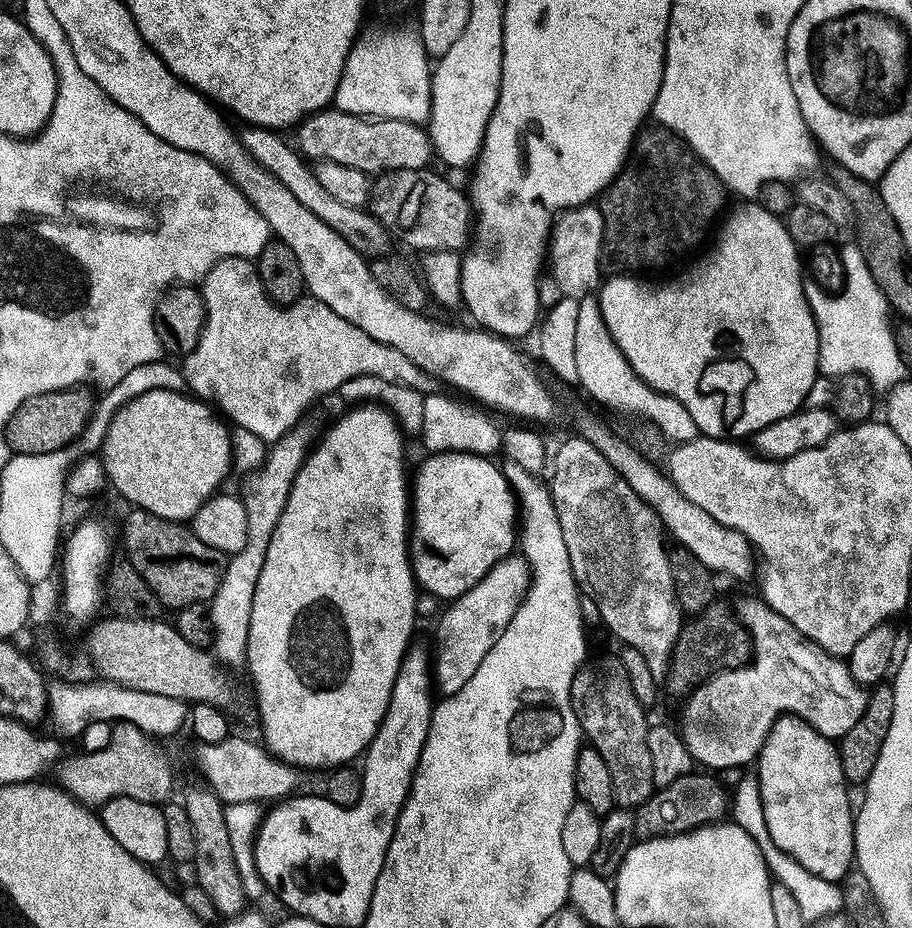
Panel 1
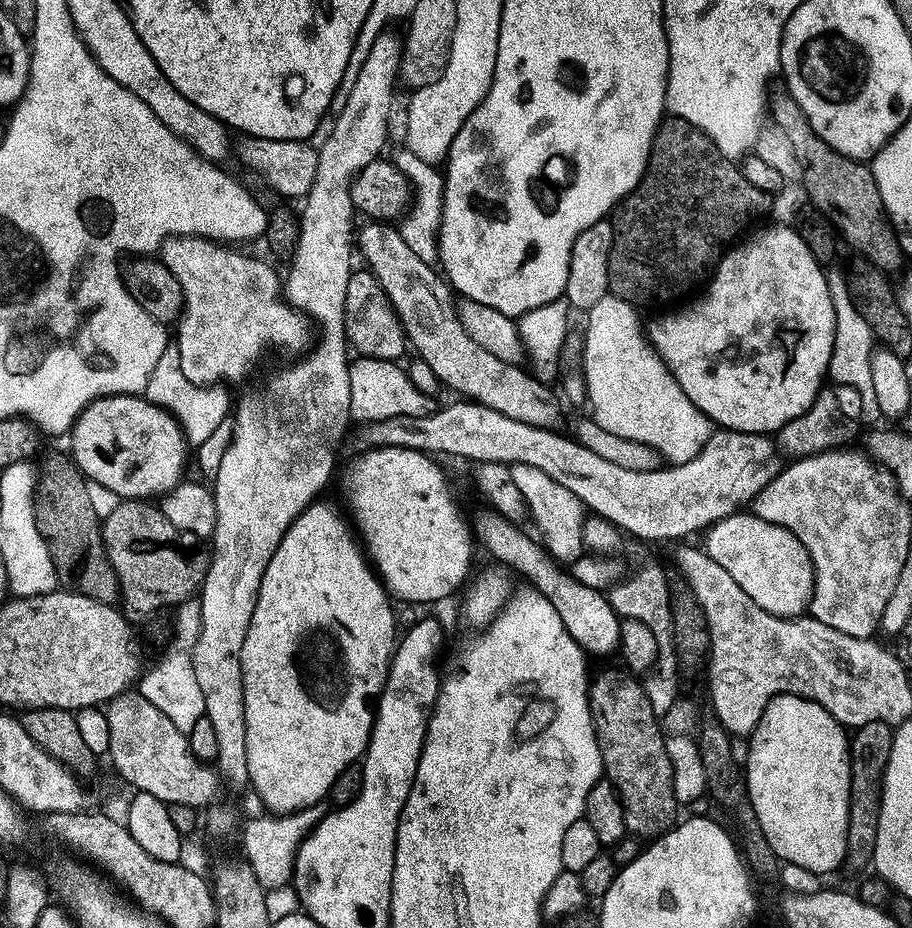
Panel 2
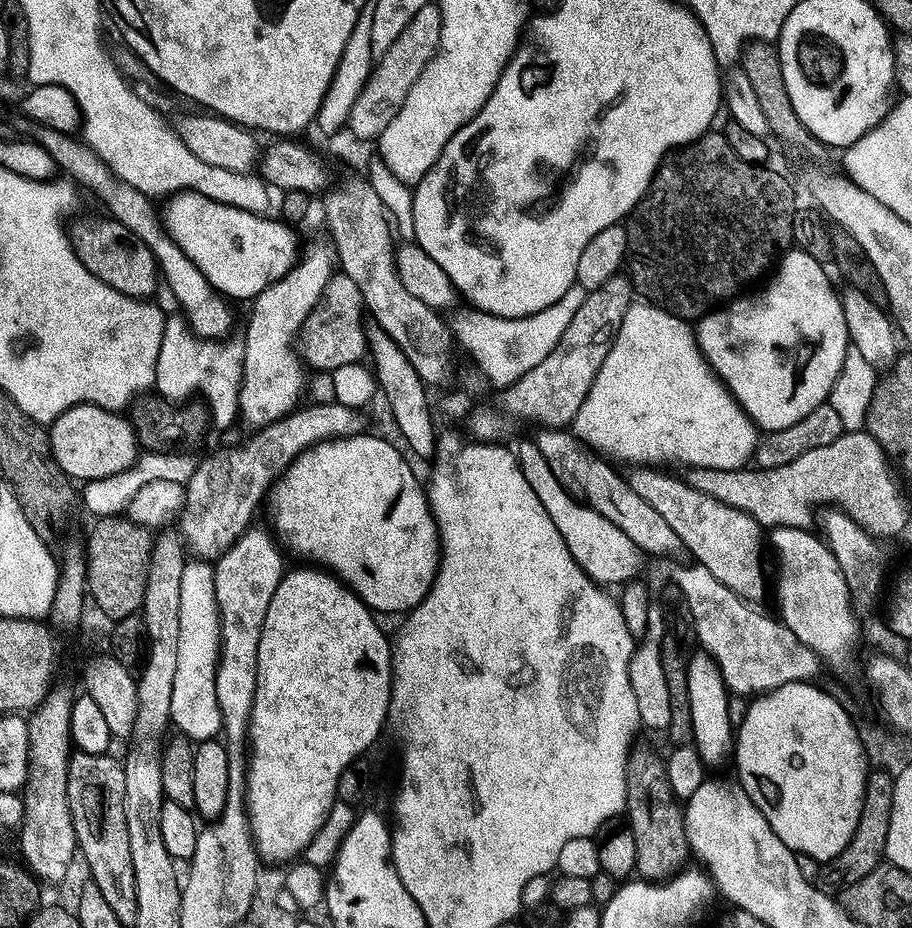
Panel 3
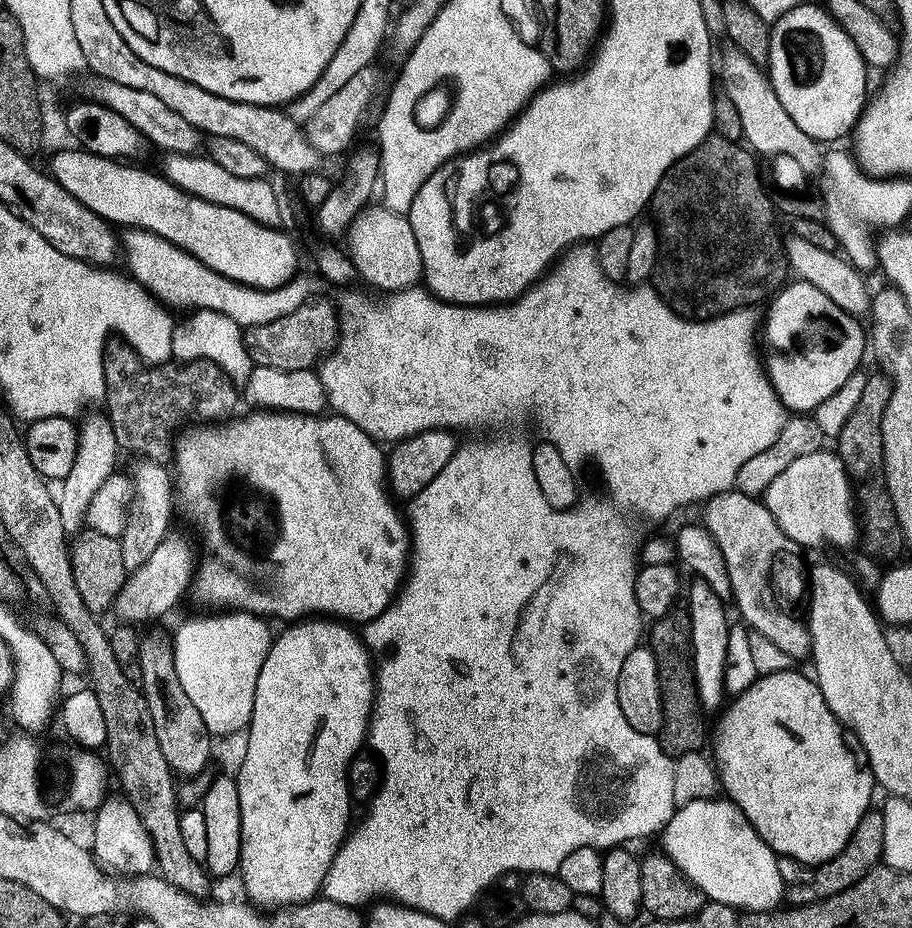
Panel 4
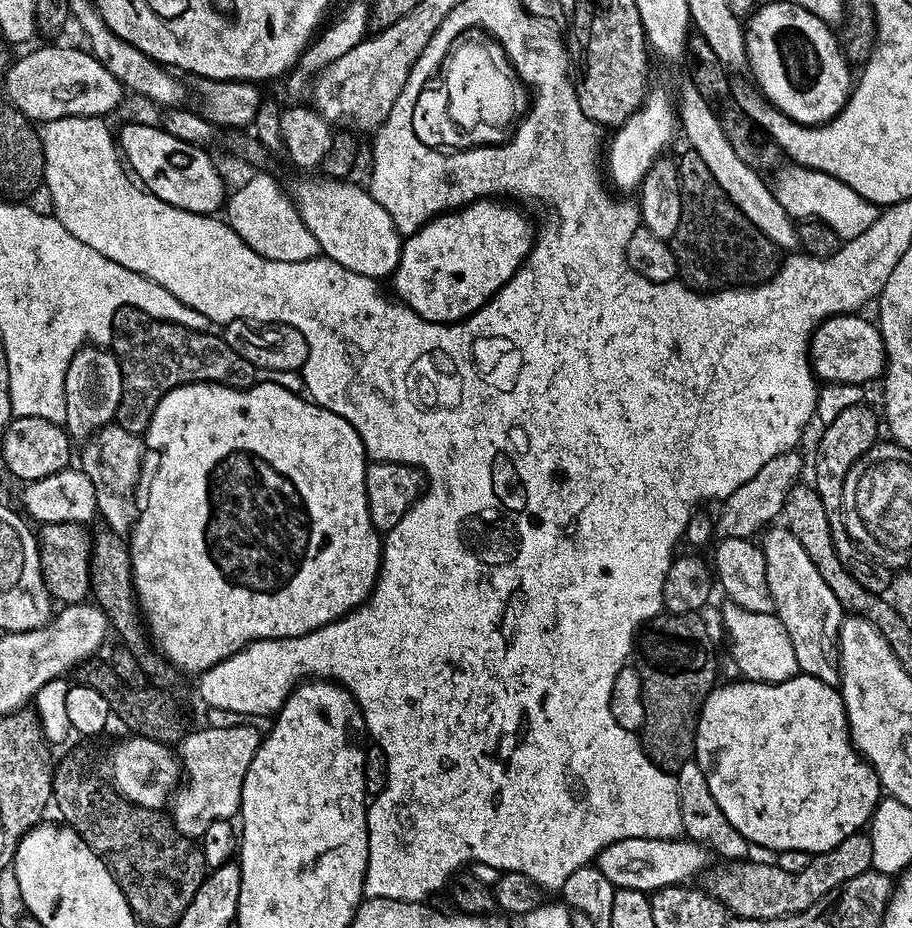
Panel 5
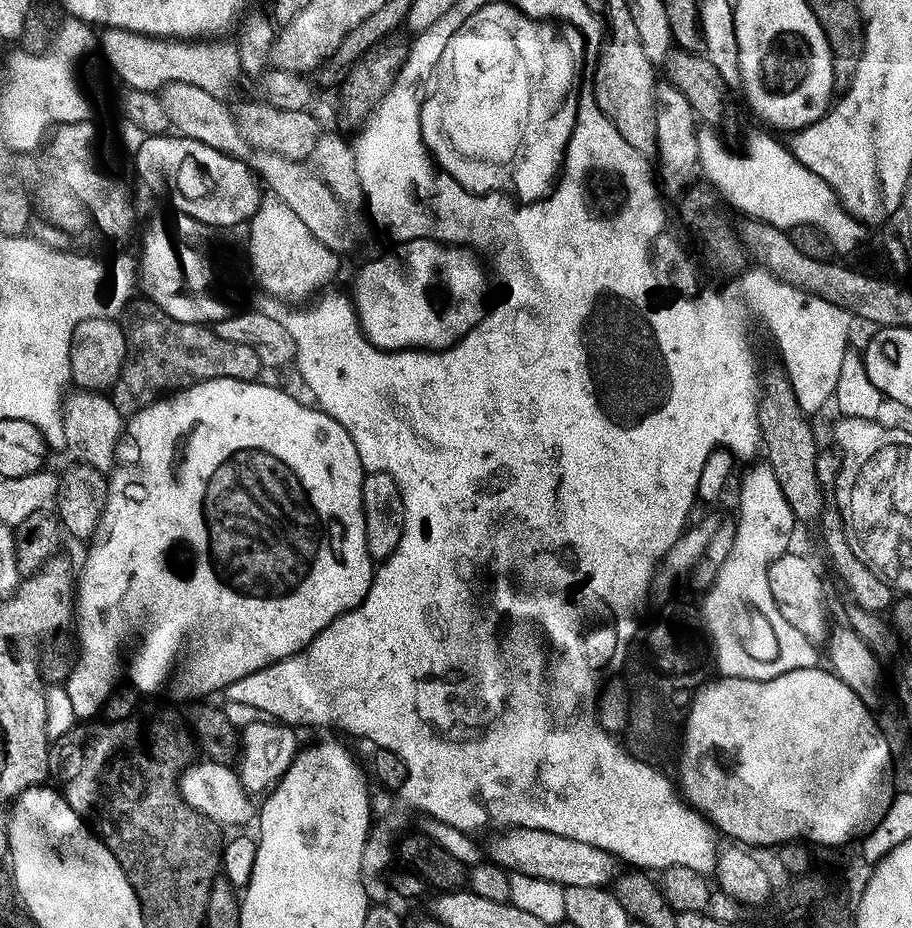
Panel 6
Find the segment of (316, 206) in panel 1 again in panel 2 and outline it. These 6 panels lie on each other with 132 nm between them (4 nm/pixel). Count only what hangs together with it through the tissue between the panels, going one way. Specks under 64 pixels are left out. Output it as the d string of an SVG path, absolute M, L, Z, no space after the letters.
M369 221L364 224L361 230L359 227L356 234L359 255L361 252L367 262L365 265L386 293L411 349L413 346L431 372L450 389L460 393L457 395L486 405L514 420L540 428L559 427L560 406L553 392L538 379L525 374L521 365L502 362L466 334L460 316L456 312L456 300L448 282L433 265L423 262L409 249L399 229L395 225L379 221Z

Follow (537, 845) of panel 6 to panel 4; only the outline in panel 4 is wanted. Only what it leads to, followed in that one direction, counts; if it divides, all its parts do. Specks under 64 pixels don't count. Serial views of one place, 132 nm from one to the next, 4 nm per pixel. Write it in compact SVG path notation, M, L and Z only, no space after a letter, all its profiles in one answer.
M709 798L686 802L677 807L662 833L664 855L671 858L676 868L694 887L700 889L709 901L729 904L745 912L770 912L781 907L786 883L778 872L777 853L754 830L744 811L727 798Z

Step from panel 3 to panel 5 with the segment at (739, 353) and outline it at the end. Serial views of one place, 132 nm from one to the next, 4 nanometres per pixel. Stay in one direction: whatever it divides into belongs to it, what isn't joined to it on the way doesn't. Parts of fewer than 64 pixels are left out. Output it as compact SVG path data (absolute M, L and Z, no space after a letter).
M860 314L829 316L812 333L810 345L812 371L829 385L865 384L867 380L883 377L886 367L884 339L875 323L863 320Z

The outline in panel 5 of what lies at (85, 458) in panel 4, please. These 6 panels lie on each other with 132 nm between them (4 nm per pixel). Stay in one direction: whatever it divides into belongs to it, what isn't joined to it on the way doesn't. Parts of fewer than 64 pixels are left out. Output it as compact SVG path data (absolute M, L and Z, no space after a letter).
M85 346L79 348L74 354L74 358L70 362L70 366L66 370L66 386L64 393L66 394L66 418L63 427L69 436L76 442L87 442L101 432L106 425L113 423L116 419L116 411L118 410L118 402L122 398L122 374L115 356L104 346Z

